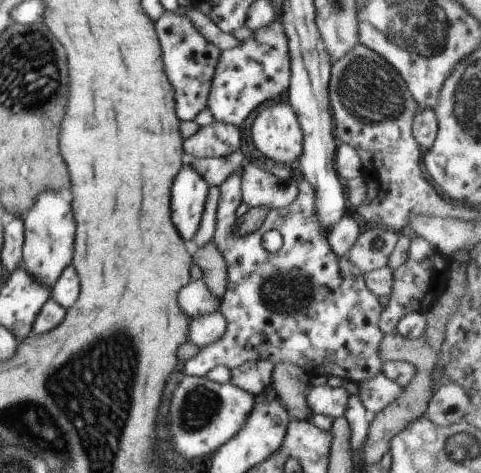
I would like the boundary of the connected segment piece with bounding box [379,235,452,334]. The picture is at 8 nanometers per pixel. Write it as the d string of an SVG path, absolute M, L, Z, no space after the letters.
M412 235L408 258L393 273L392 292L389 304L381 313L380 330L385 334L394 334L398 321L405 314L418 311L425 315L432 306L438 305L443 297L451 263L449 257L438 253L425 238Z

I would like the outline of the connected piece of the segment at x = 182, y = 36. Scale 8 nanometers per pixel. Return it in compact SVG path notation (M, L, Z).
M166 11L156 22L156 32L160 36L160 44L164 50L164 66L168 80L174 84L176 92L176 114L180 120L192 121L206 108L210 86L218 64L221 50L208 42L192 24L185 14Z

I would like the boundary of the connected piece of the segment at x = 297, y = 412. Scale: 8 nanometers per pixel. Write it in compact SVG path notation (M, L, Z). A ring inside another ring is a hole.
M288 362L275 363L271 386L278 394L278 400L288 410L291 420L308 421L311 409L307 405L307 390L310 384L305 372L299 366Z

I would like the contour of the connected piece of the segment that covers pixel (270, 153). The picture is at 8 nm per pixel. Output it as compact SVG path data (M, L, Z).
M285 98L276 100L258 114L250 128L250 136L254 146L276 165L289 166L302 156L304 133Z

